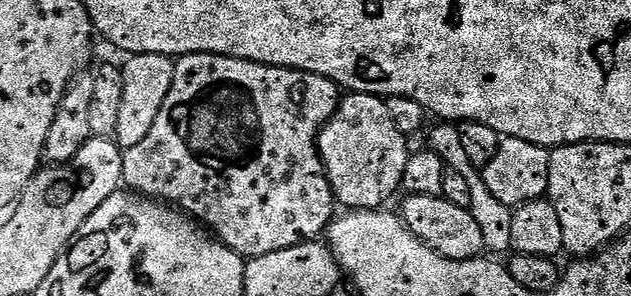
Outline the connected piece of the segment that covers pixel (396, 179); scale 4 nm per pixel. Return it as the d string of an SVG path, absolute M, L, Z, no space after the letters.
M350 92L341 97L334 117L323 124L318 133L318 153L322 159L322 165L326 171L326 177L330 183L330 189L334 192L334 199L339 205L343 204L346 210L361 210L364 208L381 209L385 200L394 196L394 191L402 188L404 178L404 166L408 166L408 158L412 151L408 146L408 138L400 130L396 130L396 122L388 114L388 106L385 99L363 92Z

